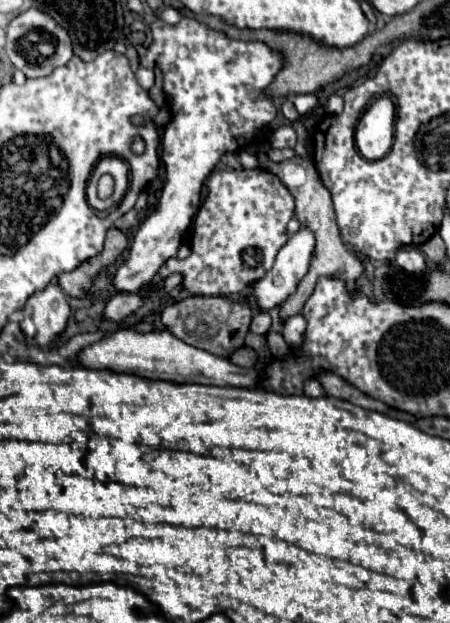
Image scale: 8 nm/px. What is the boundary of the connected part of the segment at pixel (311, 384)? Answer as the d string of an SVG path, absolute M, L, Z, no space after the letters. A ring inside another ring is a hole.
M308 377L308 379L304 381L304 393L306 393L308 397L322 397L322 395L326 395L324 389L322 389L322 385L320 385L316 379L312 379L312 377Z

